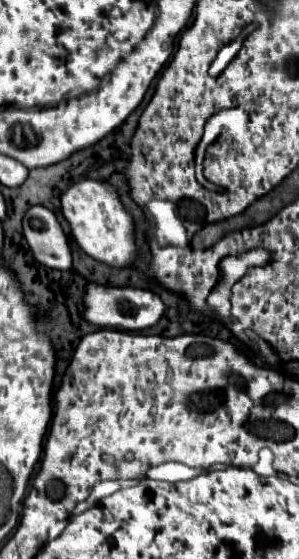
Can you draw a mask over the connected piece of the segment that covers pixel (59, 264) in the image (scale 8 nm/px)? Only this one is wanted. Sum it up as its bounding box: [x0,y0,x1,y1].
[23,207,73,271]

